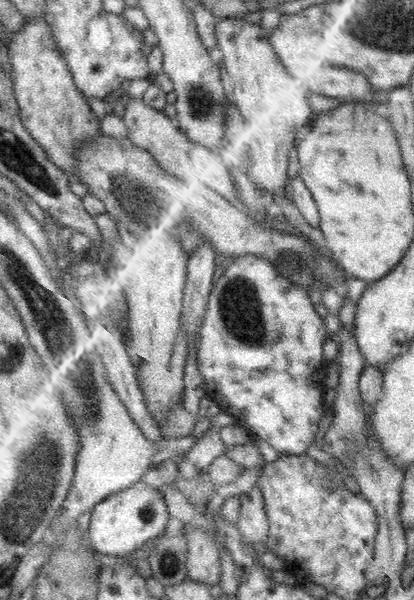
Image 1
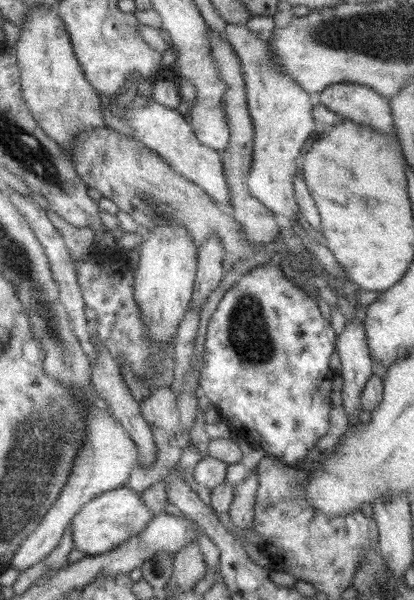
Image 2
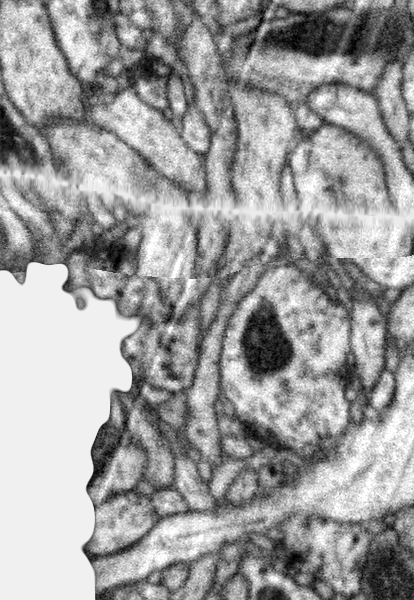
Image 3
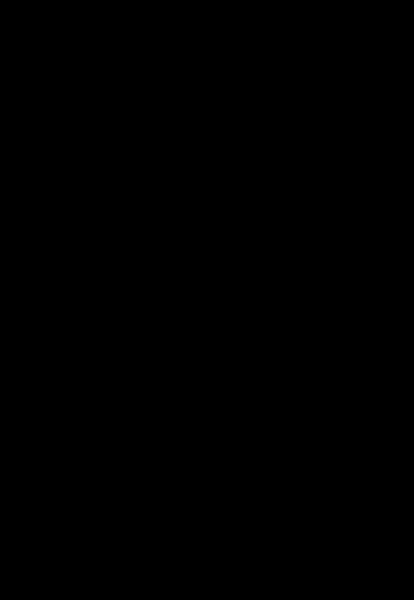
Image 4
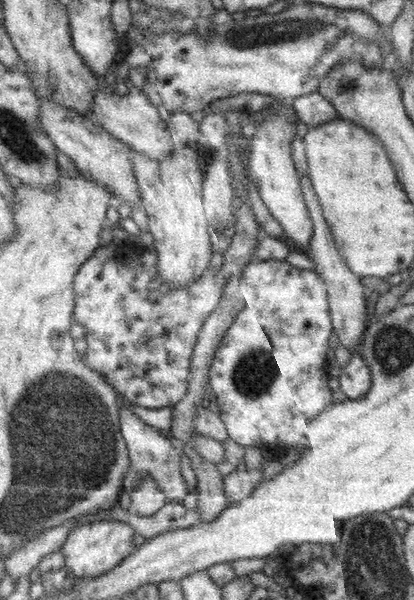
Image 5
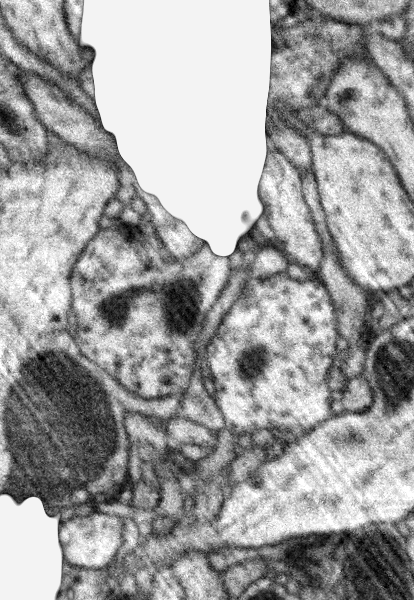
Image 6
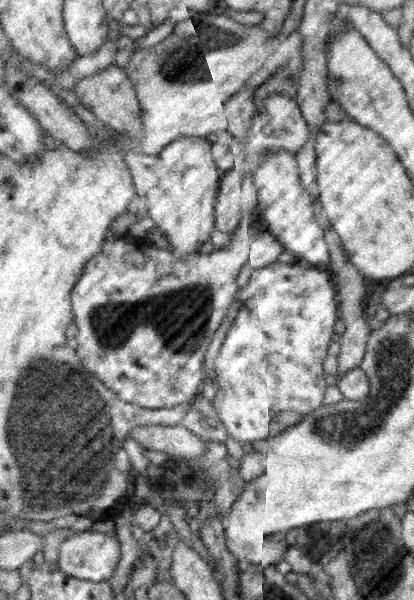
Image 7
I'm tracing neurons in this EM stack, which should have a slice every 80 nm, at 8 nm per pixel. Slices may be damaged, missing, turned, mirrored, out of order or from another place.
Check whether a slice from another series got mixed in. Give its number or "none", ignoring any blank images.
none

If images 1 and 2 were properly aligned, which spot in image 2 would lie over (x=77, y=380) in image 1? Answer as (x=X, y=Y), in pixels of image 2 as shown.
(x=66, y=379)

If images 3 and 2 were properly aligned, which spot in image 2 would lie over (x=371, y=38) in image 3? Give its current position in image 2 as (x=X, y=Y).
(x=386, y=38)

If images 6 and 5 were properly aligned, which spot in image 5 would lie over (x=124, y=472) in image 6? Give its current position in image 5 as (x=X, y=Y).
(x=128, y=484)

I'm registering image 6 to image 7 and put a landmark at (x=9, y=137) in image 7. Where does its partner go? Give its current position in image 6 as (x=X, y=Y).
(x=7, y=124)

